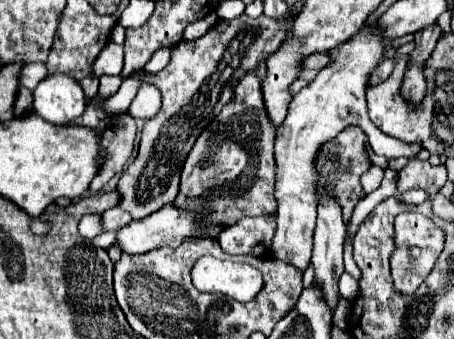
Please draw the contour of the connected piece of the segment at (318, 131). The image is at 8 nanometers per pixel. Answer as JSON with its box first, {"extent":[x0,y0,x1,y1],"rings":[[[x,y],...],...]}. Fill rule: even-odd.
{"extent":[271,21,423,269],"rings":[[[379,21],[367,23],[363,25],[355,35],[351,35],[351,39],[347,39],[345,43],[341,43],[337,49],[327,51],[329,55],[329,63],[317,73],[317,77],[305,87],[301,89],[289,103],[289,113],[285,117],[285,121],[279,125],[277,129],[277,137],[274,141],[274,159],[277,163],[277,173],[275,173],[275,197],[277,197],[276,231],[271,243],[273,255],[282,261],[287,261],[295,267],[305,269],[311,261],[311,247],[313,247],[313,229],[315,229],[315,215],[317,215],[317,197],[315,197],[315,189],[317,189],[317,151],[321,151],[321,147],[337,137],[339,131],[343,131],[347,125],[359,125],[367,137],[369,143],[373,145],[373,151],[377,155],[385,155],[385,157],[417,157],[417,153],[423,147],[417,147],[417,143],[401,143],[399,139],[393,139],[389,135],[385,135],[383,131],[379,131],[375,127],[375,123],[369,119],[367,115],[367,99],[365,99],[365,91],[369,85],[369,77],[373,73],[373,69],[381,63],[381,59],[385,57],[387,45],[385,45],[385,35],[379,29]]]}

